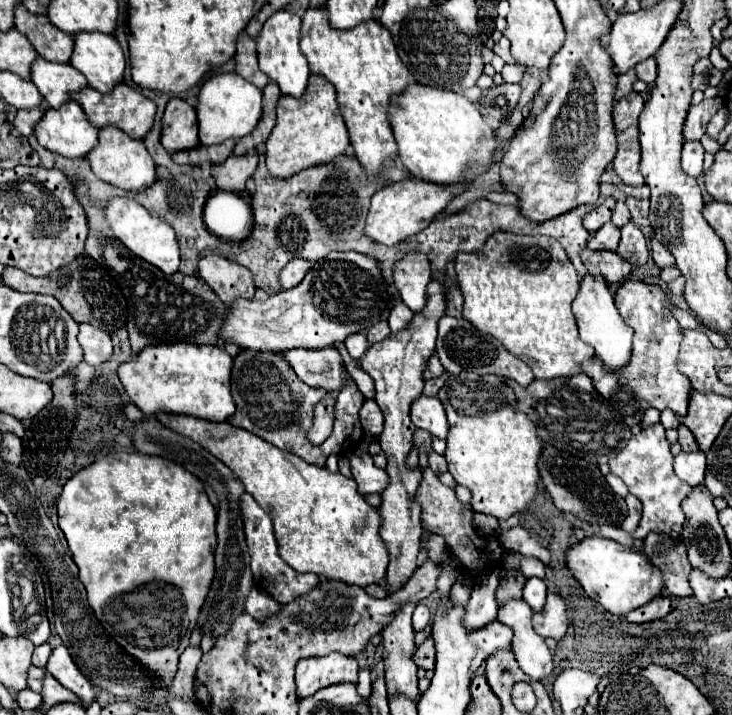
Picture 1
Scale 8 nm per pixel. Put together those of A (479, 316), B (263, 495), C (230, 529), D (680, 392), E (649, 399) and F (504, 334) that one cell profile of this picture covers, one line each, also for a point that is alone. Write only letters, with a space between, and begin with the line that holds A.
A F
B
C
D E

